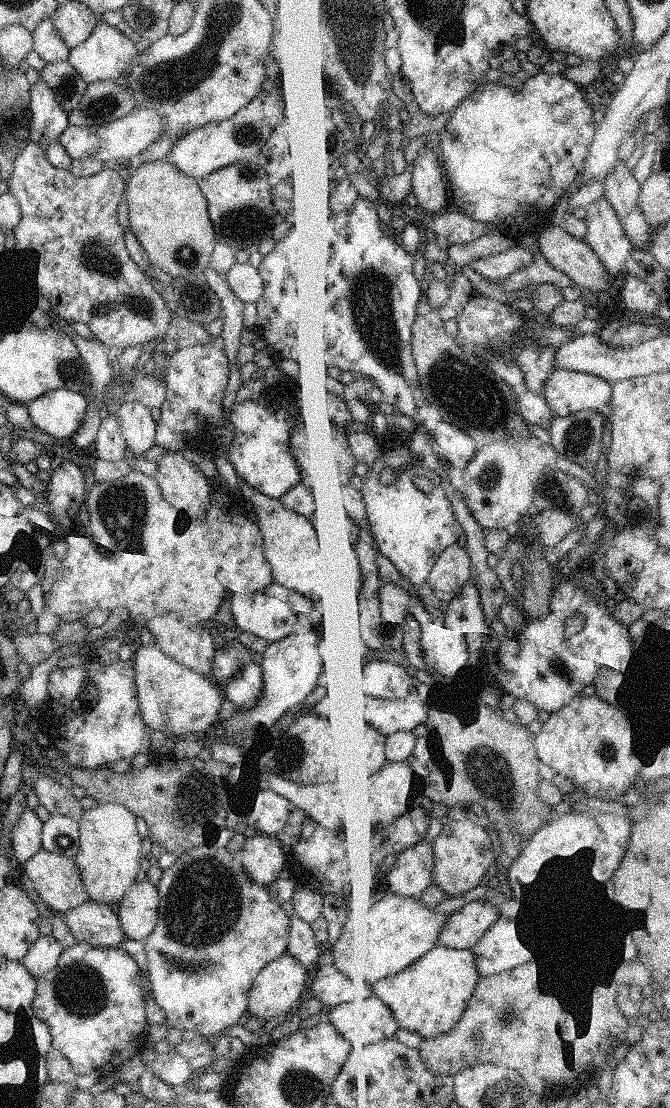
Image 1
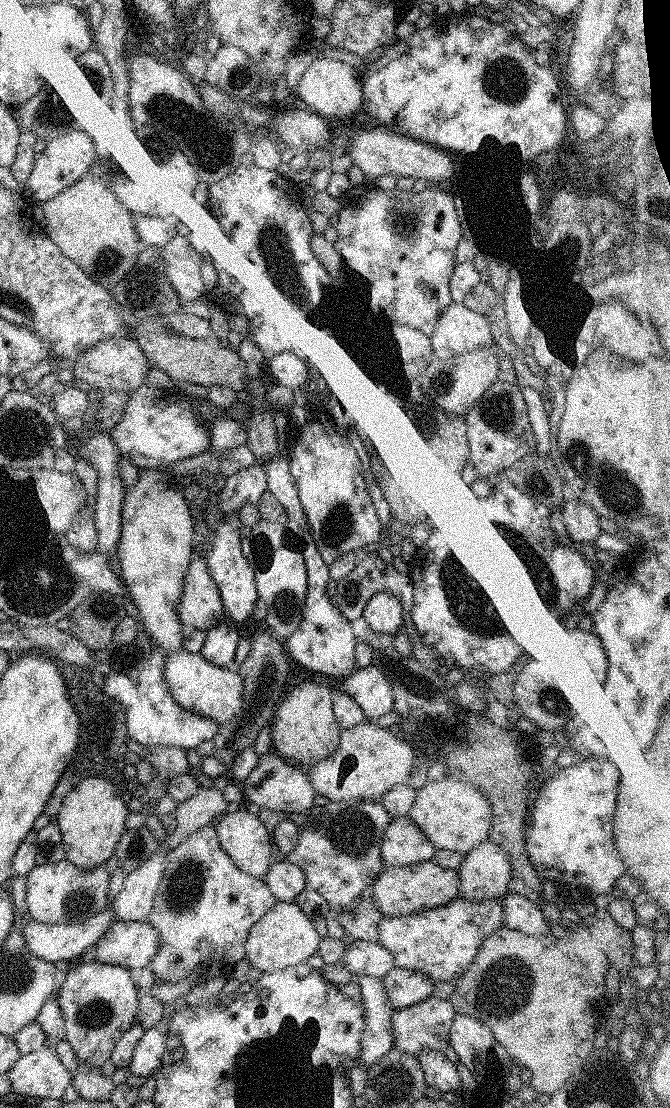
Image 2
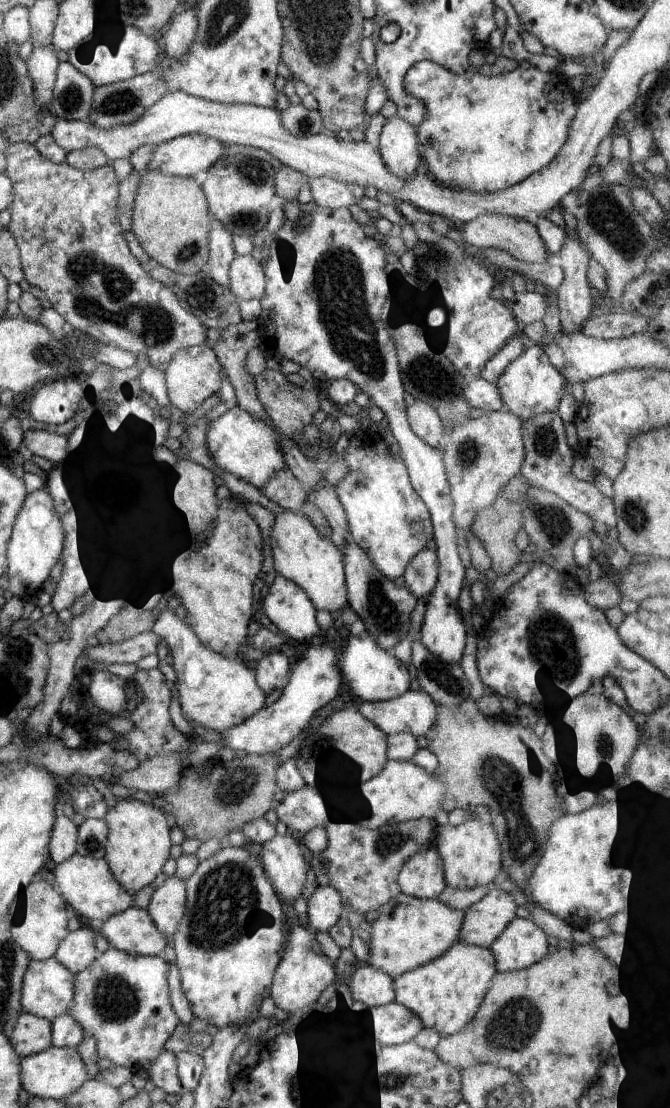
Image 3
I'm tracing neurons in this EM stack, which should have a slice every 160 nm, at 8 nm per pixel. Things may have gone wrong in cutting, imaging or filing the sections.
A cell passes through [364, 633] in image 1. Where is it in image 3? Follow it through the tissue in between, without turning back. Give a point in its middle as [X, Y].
[386, 611]

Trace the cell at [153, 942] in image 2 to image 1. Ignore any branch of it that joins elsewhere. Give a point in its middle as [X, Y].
[95, 925]

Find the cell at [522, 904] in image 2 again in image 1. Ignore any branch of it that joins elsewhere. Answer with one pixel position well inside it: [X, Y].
[506, 943]

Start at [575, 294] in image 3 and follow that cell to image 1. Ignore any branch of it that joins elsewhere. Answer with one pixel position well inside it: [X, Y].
[606, 241]

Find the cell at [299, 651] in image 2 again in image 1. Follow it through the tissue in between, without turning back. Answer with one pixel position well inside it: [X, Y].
[379, 679]

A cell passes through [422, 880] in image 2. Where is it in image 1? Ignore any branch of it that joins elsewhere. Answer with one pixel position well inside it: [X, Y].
[386, 939]

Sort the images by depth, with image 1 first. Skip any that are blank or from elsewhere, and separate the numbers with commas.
1, 3, 2

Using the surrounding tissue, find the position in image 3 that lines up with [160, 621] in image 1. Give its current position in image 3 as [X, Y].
[191, 624]

